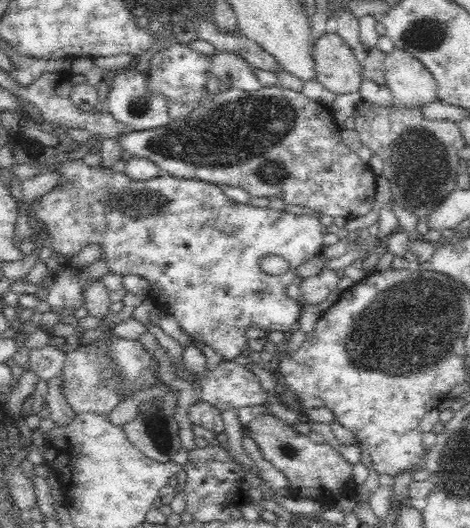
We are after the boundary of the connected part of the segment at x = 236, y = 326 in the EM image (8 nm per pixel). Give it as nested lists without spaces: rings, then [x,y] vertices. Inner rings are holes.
[[[68,159],[66,161],[56,164],[56,174],[59,174],[59,181],[50,192],[43,194],[40,198],[30,202],[30,209],[26,209],[28,224],[30,228],[36,226],[43,226],[47,237],[43,240],[42,246],[50,246],[55,254],[60,256],[76,256],[80,250],[84,250],[86,246],[98,244],[102,248],[101,258],[104,259],[108,267],[108,273],[120,274],[122,277],[128,274],[136,274],[144,278],[150,286],[148,298],[160,309],[161,313],[169,315],[178,322],[180,328],[188,334],[194,341],[203,343],[204,345],[212,347],[224,361],[232,361],[243,353],[247,353],[248,339],[246,339],[246,330],[250,326],[258,326],[265,332],[282,332],[289,330],[299,322],[303,304],[300,300],[294,300],[285,294],[286,288],[296,280],[296,268],[308,260],[312,260],[315,256],[319,256],[323,249],[322,241],[324,233],[322,233],[323,224],[318,217],[310,217],[309,215],[291,214],[286,211],[277,211],[275,209],[266,207],[260,208],[250,206],[248,203],[232,202],[221,191],[221,188],[210,182],[196,179],[175,179],[174,176],[159,174],[156,179],[150,180],[132,180],[126,176],[126,171],[115,172],[111,168],[104,168],[101,166],[91,167],[86,165],[82,159]],[[268,254],[275,254],[281,256],[288,262],[289,269],[286,274],[282,276],[271,276],[263,272],[260,267],[260,260]]]

